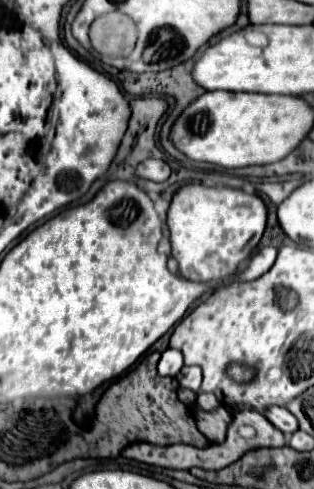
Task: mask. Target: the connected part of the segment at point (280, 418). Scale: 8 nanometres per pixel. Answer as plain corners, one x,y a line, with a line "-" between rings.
271,406
265,410
265,418
275,426
279,428
283,434
293,434
297,430
297,418
283,406

